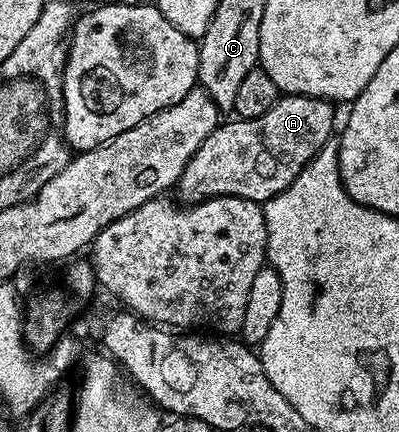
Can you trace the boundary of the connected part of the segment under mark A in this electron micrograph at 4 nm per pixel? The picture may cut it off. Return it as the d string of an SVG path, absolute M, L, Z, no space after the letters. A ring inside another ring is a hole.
M286 94L280 96L279 101L257 119L234 118L229 122L222 122L197 149L186 164L185 171L179 176L175 186L175 192L180 197L178 200L188 205L199 204L210 198L237 197L266 204L267 200L291 186L317 151L332 140L331 133L335 125L333 109L334 104L322 97Z

